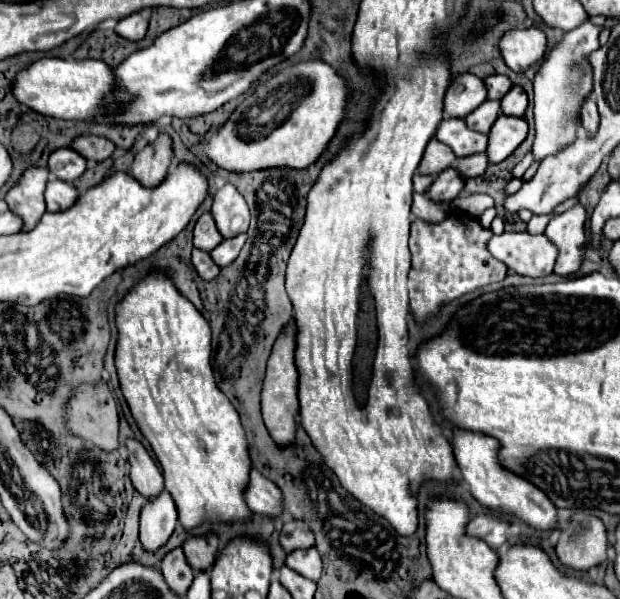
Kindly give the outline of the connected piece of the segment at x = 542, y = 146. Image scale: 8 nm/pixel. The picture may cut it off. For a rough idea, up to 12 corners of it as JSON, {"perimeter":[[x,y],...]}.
{"perimeter":[[584,21],[534,75],[534,161],[576,141],[602,27]]}

